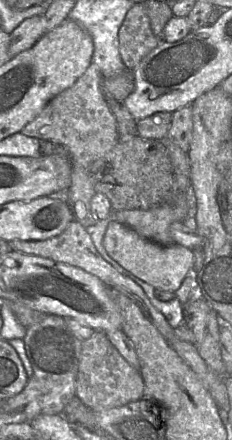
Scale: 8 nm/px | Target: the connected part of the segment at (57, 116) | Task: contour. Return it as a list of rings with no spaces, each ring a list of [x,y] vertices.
[[[92,62],[85,73],[71,87],[55,96],[40,114],[20,132],[28,137],[60,144],[70,153],[72,157],[72,181],[68,188],[68,203],[72,208],[74,220],[87,229],[102,258],[120,274],[138,284],[151,304],[164,315],[170,326],[177,328],[185,325],[184,306],[179,299],[176,296],[168,302],[157,299],[155,288],[152,285],[124,269],[107,253],[103,239],[109,223],[116,221],[115,212],[117,211],[112,210],[104,220],[97,220],[91,212],[91,199],[96,191],[90,180],[90,165],[107,154],[119,142],[117,121],[103,96],[102,80],[100,68]]]

